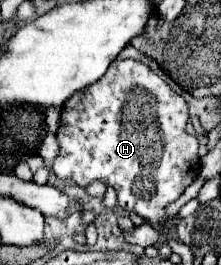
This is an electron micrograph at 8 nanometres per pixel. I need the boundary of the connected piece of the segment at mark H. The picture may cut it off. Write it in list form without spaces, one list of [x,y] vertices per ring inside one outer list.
[[[115,59],[113,65],[109,67],[109,73],[105,73],[105,77],[101,77],[101,81],[97,81],[97,85],[91,85],[89,89],[83,89],[81,93],[75,93],[69,101],[65,101],[65,105],[61,107],[61,121],[59,121],[59,129],[57,129],[57,141],[59,141],[59,153],[51,165],[53,173],[61,179],[61,181],[73,181],[79,187],[87,187],[93,181],[101,181],[105,187],[113,187],[119,199],[121,209],[125,209],[127,213],[137,213],[139,217],[143,217],[145,221],[151,223],[165,223],[165,207],[169,203],[173,203],[175,199],[179,199],[183,195],[183,191],[187,189],[187,185],[193,183],[193,179],[199,175],[199,142],[197,137],[187,133],[187,121],[189,121],[189,109],[187,103],[181,95],[177,95],[157,73],[153,73],[145,63],[135,61],[135,59]]]

